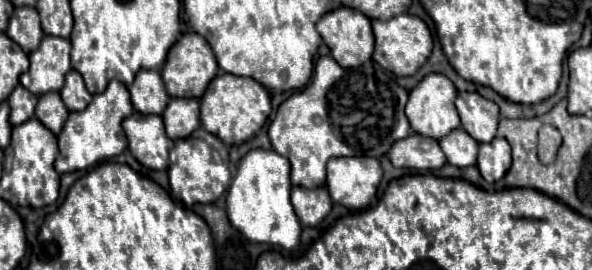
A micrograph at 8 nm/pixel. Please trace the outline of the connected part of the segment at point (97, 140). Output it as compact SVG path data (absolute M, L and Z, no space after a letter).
M112 80L110 86L102 94L96 94L92 98L92 102L86 106L86 110L70 112L70 116L58 136L60 154L54 162L54 168L58 170L58 174L76 172L76 170L88 168L92 164L98 164L102 160L108 160L112 156L122 154L128 146L124 130L122 130L122 122L132 112L134 112L134 108L130 102L128 88L118 80Z

